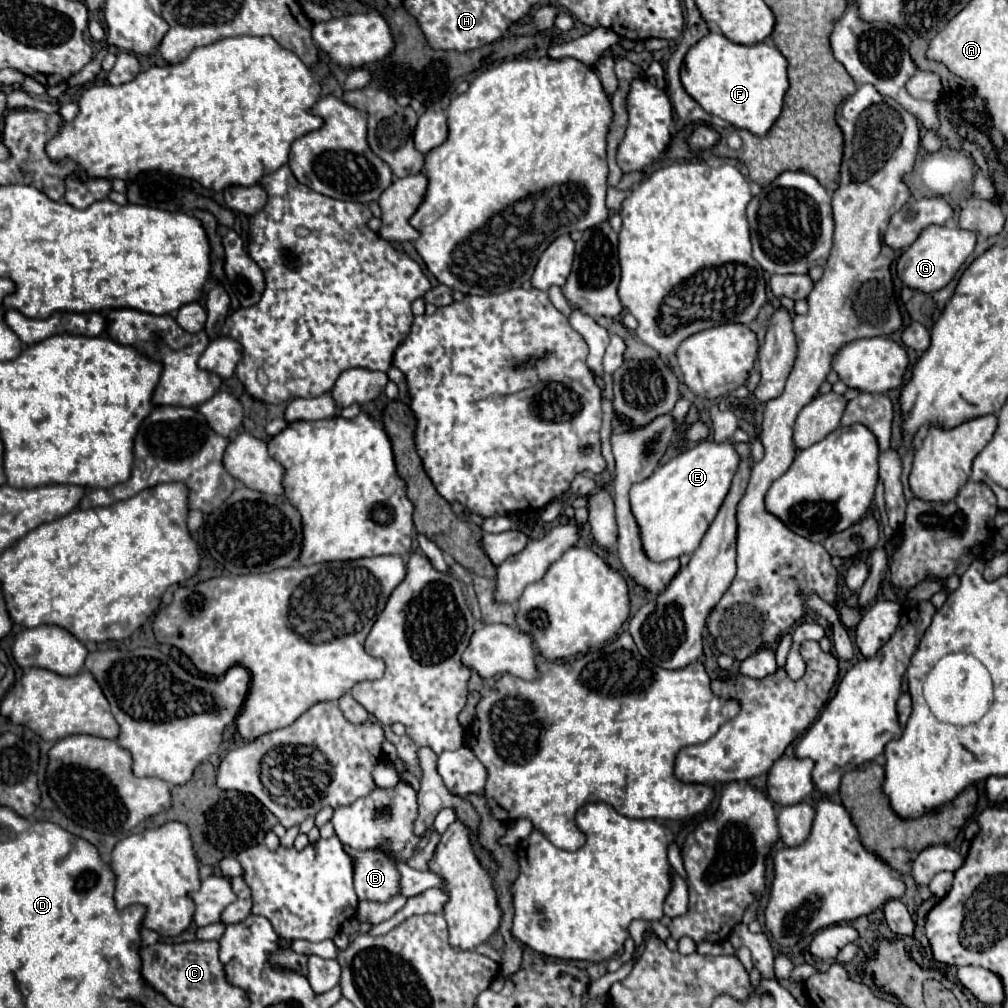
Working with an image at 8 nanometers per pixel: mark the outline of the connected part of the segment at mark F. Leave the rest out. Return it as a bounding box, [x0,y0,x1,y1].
[680,33,788,135]

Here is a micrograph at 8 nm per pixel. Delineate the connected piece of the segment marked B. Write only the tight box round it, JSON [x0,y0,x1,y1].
[344,847,400,903]

